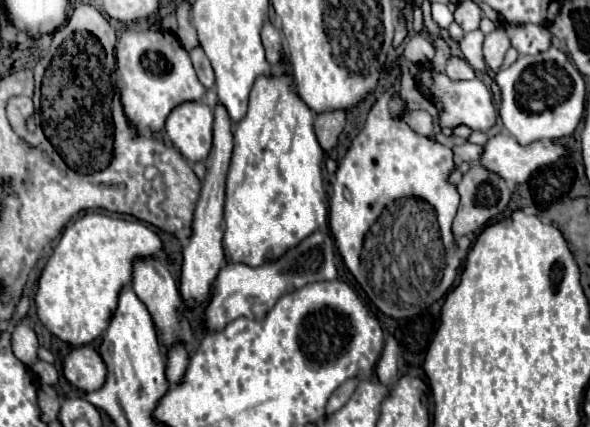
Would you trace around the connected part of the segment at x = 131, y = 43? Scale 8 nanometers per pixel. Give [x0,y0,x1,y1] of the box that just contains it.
[117,30,207,132]

